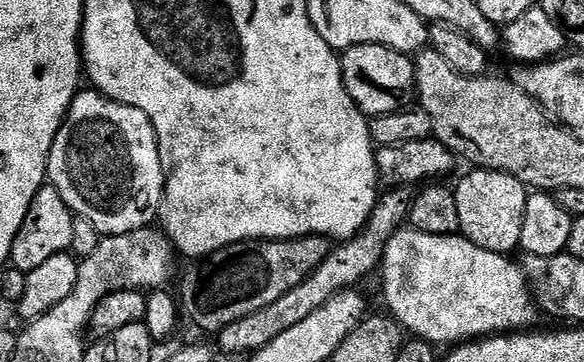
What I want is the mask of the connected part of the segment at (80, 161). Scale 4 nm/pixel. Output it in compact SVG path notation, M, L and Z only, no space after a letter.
M90 92L75 94L53 139L47 160L50 184L72 213L89 219L100 234L116 237L148 228L160 216L165 180L153 123L137 107Z

